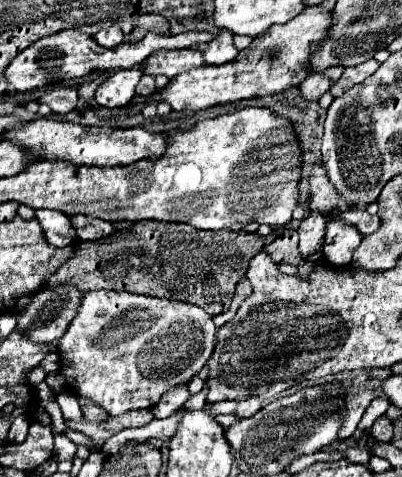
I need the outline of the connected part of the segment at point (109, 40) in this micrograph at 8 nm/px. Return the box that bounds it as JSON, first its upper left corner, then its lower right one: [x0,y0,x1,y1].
[95,23,123,49]

